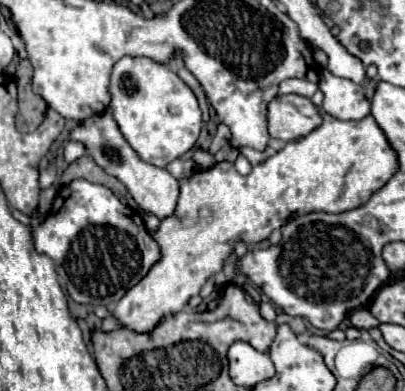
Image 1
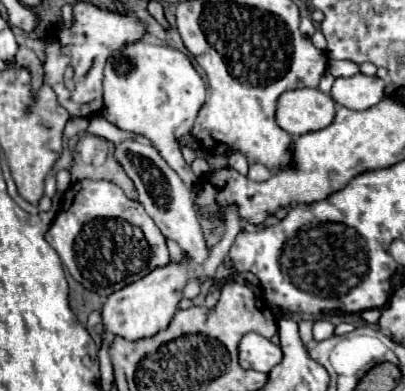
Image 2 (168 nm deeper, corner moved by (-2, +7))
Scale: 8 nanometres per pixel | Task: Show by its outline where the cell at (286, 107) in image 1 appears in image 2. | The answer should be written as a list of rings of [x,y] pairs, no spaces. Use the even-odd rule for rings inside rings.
[[[319,89],[285,91],[277,101],[277,125],[289,135],[305,135],[327,127],[335,117],[333,99]]]

